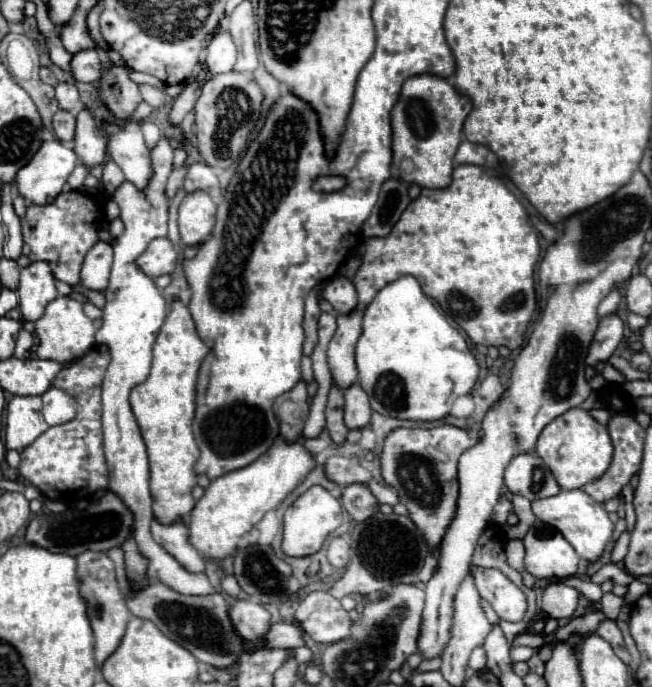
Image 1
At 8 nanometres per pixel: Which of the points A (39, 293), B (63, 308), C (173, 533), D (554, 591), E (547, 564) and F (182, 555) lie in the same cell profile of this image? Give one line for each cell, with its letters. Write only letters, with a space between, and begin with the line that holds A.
A
B
C F
D
E

